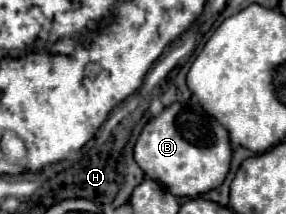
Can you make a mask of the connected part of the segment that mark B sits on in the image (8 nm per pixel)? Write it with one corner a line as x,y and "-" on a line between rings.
192,98
164,108
144,126
134,148
134,158
148,178
158,180
158,184
162,184
168,192
174,192
174,196
198,198
200,194
222,186
230,170
232,148
228,132
202,110
196,98

